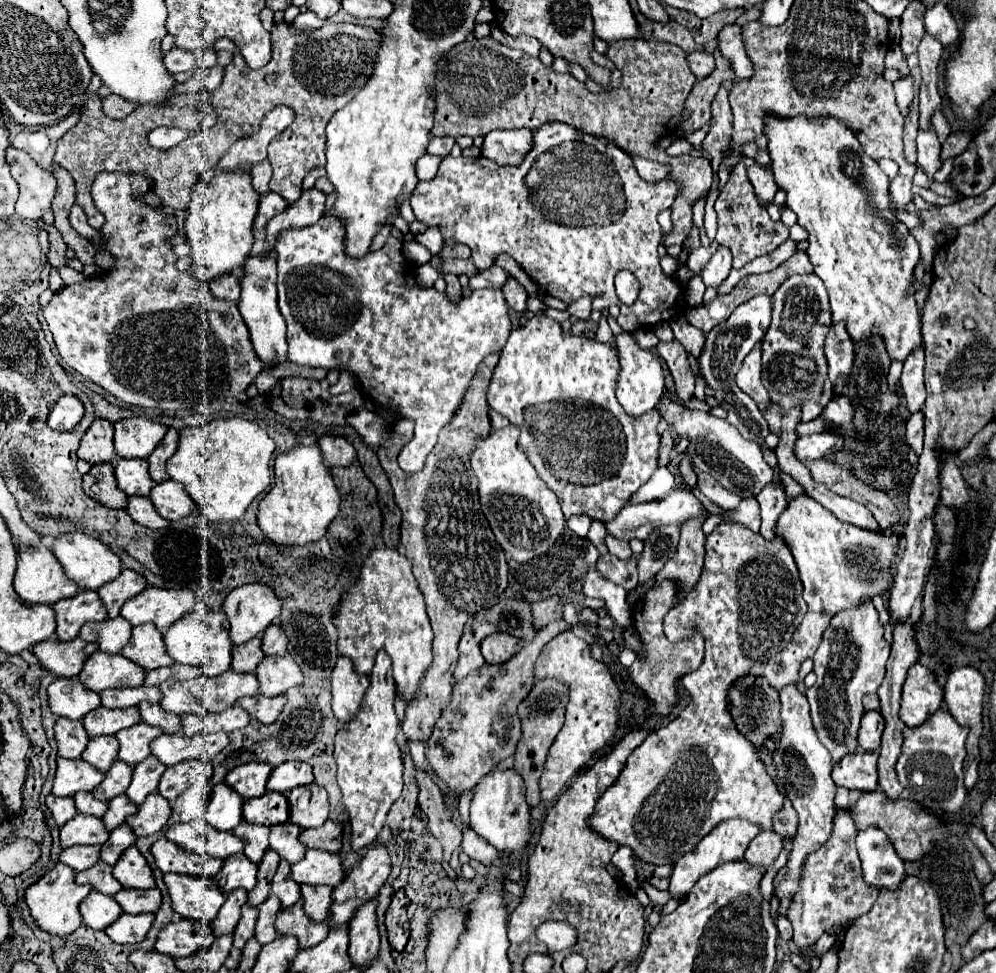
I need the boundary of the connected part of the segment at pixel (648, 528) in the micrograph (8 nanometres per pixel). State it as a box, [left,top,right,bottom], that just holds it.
[605,487,709,541]

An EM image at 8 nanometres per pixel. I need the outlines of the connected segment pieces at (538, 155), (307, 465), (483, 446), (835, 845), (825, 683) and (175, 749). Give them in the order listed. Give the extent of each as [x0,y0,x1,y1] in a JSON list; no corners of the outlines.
[[411,121,683,331],[257,447,339,545],[471,425,567,563],[787,809,879,949],[807,601,889,763],[151,733,229,767]]

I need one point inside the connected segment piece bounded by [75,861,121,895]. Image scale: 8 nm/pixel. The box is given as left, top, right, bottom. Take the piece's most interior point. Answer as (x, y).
(100, 877)

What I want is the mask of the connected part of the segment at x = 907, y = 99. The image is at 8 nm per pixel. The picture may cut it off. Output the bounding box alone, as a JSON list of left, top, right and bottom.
[893,75,913,115]

